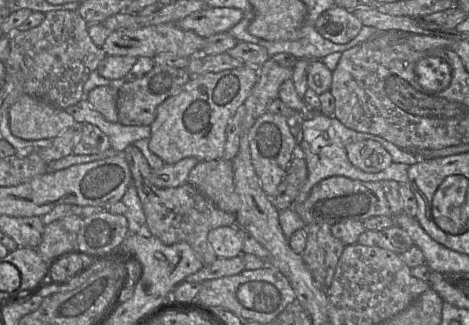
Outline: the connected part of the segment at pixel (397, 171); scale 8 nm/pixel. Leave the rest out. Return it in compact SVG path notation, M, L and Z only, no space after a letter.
M319 114L312 119L303 121L301 128L302 140L298 145L298 154L301 154L306 161L308 176L302 186L297 186L299 188L299 194L295 199L295 203L302 203L316 184L333 176L344 176L364 182L394 180L400 184L408 184L408 171L410 167L408 164L393 162L390 166L380 172L367 173L350 163L346 152L347 145L365 139L374 140L374 134L349 129L334 116L328 117L323 114Z

